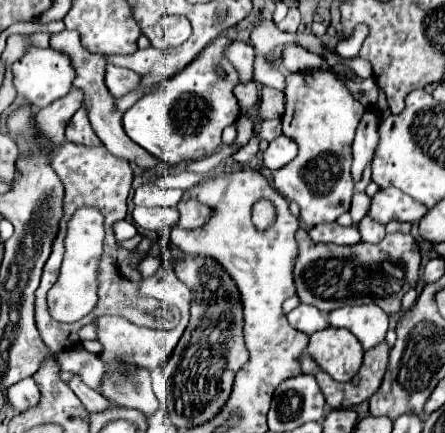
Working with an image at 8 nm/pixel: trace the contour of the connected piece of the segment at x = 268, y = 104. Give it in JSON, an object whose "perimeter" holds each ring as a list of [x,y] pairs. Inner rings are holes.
{"perimeter":[[[263,86],[261,104],[258,104],[258,117],[261,120],[281,118],[285,110],[284,97],[279,90]]]}

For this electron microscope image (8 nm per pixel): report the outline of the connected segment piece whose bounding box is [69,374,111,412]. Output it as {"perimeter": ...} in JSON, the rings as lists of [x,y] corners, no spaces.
{"perimeter":[[[75,374],[75,376],[71,378],[69,388],[73,388],[73,394],[83,402],[83,406],[85,406],[89,412],[101,412],[101,410],[107,410],[107,408],[111,406],[109,400],[107,400],[103,394],[99,394],[99,392],[95,392],[95,390],[91,390],[89,386],[85,386],[79,374]]]}

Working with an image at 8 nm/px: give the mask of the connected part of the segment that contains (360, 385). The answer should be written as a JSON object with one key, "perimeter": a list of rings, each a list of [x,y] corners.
{"perimeter":[[[383,340],[383,344],[378,344],[364,353],[361,370],[353,380],[333,382],[331,376],[327,376],[327,372],[323,370],[319,370],[315,378],[331,408],[347,408],[369,400],[375,394],[375,390],[379,390],[379,384],[383,382],[387,370],[387,362],[389,344],[387,340]]]}

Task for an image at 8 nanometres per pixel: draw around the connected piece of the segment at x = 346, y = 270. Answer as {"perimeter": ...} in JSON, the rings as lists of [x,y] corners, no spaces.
{"perimeter":[[[297,230],[299,256],[295,258],[295,288],[303,304],[311,304],[321,312],[333,312],[343,306],[353,304],[377,304],[389,316],[401,312],[401,298],[407,290],[415,288],[419,282],[421,254],[415,238],[411,234],[387,234],[375,250],[357,250],[357,246],[337,246],[337,244],[315,244],[309,234]]]}

